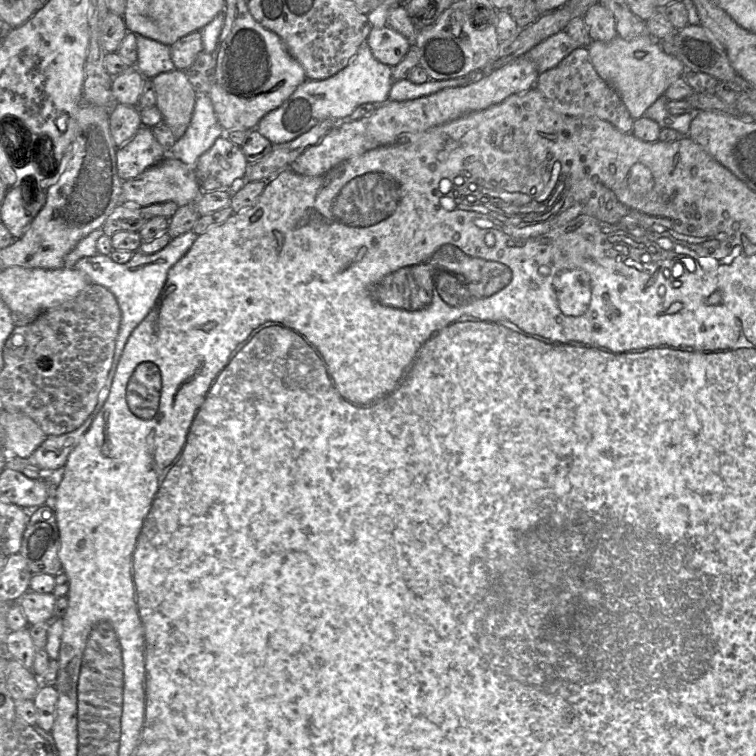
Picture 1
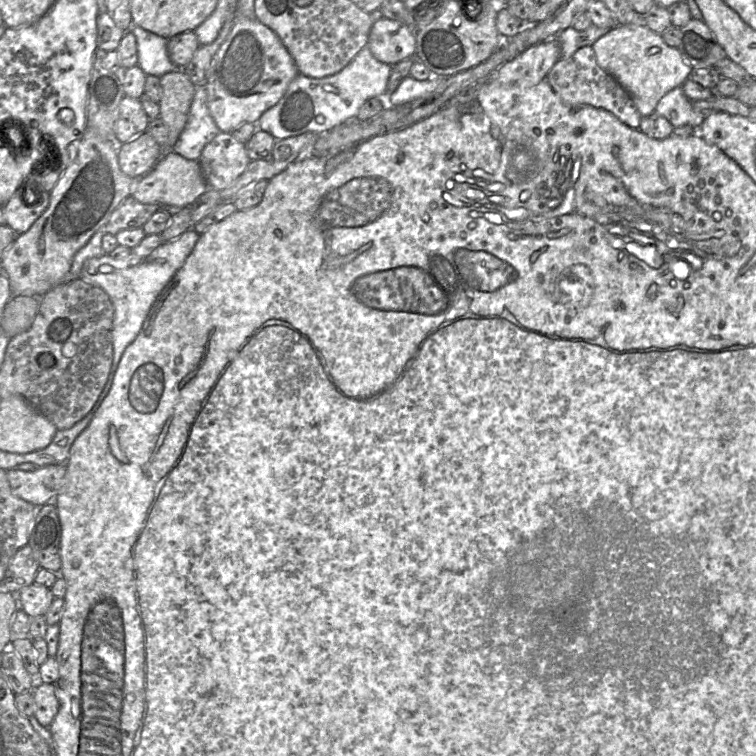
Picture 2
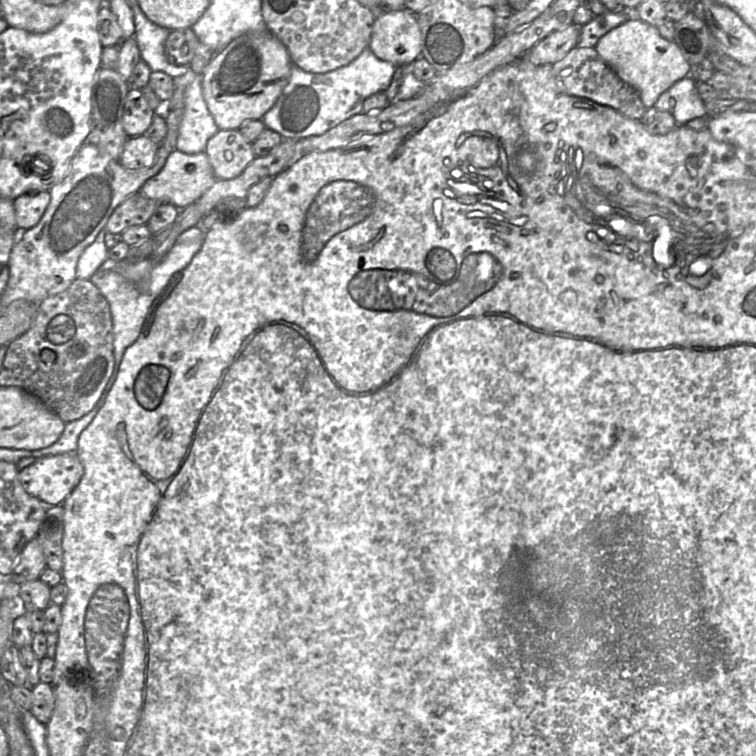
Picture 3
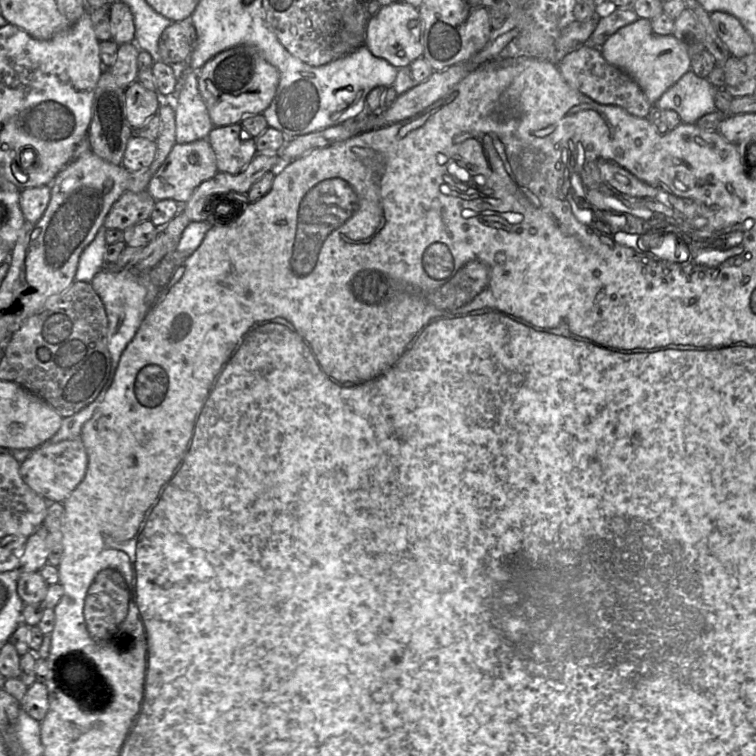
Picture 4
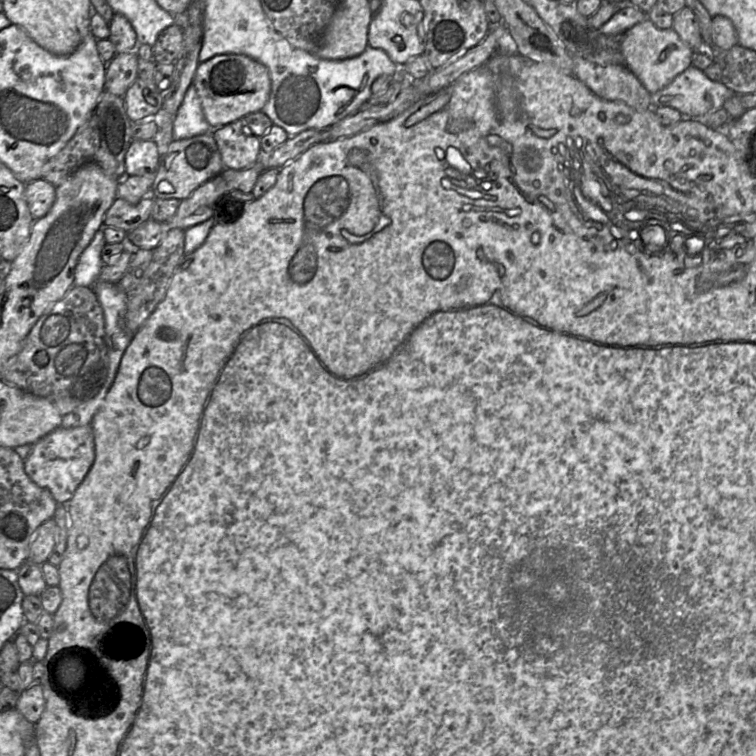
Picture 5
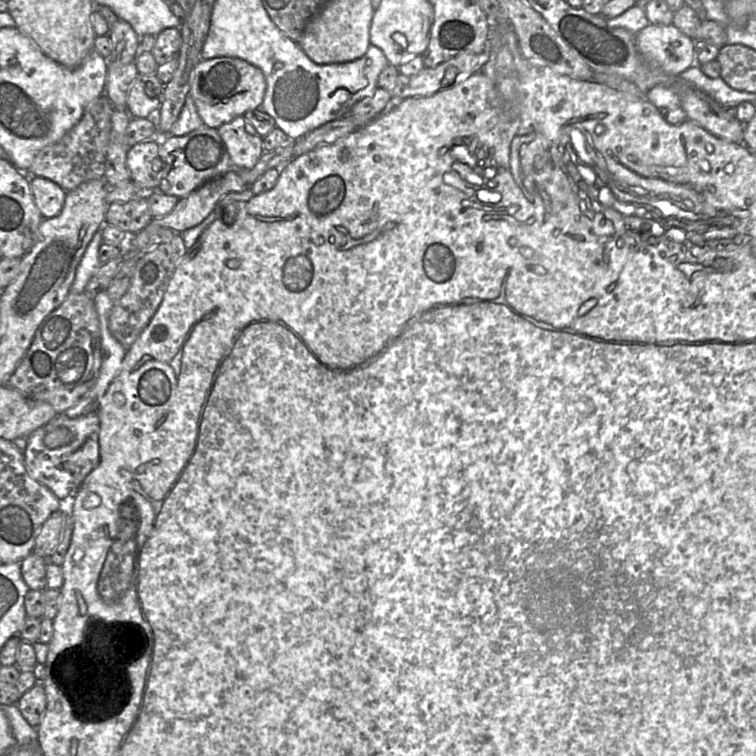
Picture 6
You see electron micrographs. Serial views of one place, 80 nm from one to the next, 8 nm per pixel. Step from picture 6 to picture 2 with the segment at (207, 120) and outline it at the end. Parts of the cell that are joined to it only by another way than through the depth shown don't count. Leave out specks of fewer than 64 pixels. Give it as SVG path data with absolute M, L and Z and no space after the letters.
M257 18L229 19L218 35L219 51L207 71L205 90L208 108L221 132L232 132L243 123L257 124L262 114L275 106L286 93L289 84L299 74L295 61L279 36Z

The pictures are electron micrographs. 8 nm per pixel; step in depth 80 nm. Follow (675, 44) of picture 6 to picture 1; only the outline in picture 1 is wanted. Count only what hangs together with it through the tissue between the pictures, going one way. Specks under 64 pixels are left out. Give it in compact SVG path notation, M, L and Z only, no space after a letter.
M617 36L609 42L591 41L587 47L595 71L617 91L633 119L643 117L667 88L686 72L683 63L664 53L659 42L651 36L629 40Z

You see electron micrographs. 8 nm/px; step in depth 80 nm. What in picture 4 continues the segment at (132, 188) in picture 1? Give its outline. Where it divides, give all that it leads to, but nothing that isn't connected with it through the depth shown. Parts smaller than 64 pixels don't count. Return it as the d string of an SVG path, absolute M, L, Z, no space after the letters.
M208 138L187 144L175 143L164 163L151 178L146 191L157 200L171 199L184 205L195 189L218 173L217 161Z

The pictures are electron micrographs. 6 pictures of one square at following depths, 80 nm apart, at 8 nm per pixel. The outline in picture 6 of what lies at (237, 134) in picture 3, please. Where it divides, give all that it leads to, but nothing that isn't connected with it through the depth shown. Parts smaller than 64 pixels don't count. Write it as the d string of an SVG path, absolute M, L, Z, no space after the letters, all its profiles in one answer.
M238 116L231 122L217 128L234 169L252 169L264 153L263 138L252 132L244 116Z

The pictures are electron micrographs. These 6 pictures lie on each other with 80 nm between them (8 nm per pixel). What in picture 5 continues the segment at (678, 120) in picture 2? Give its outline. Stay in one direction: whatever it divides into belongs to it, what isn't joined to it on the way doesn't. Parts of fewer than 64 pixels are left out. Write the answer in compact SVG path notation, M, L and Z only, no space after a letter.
M690 65L650 98L652 108L670 107L685 118L701 119L723 108L724 102L734 95L721 81L710 80L702 70Z

